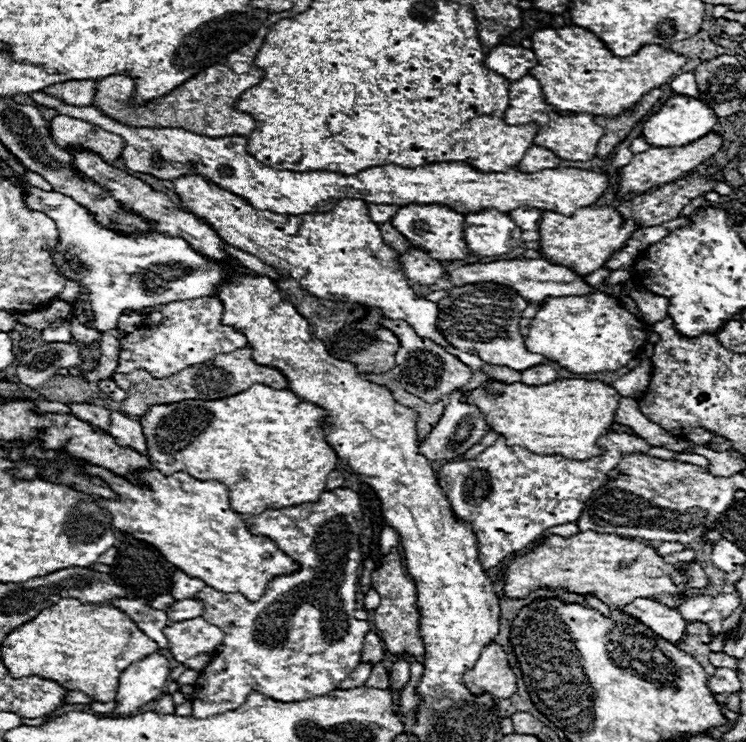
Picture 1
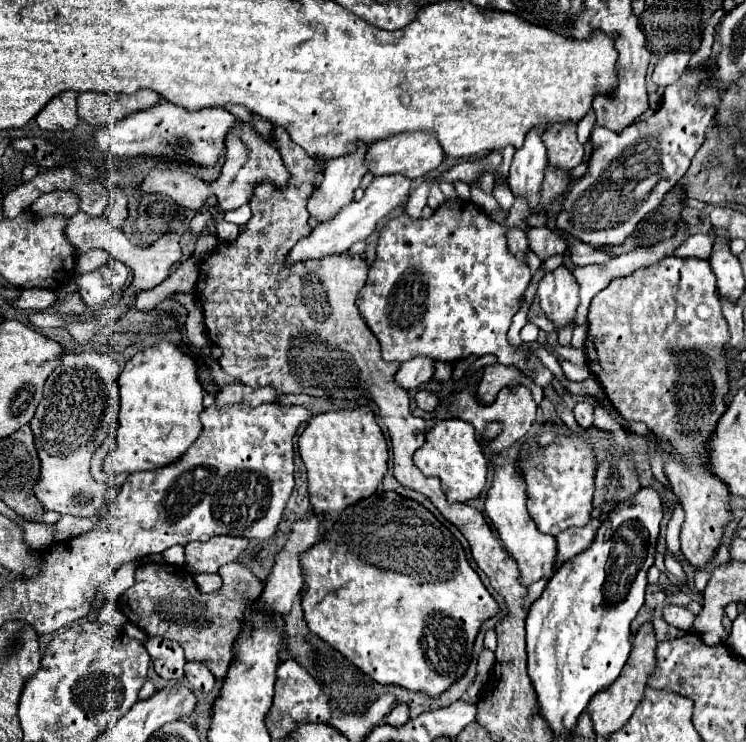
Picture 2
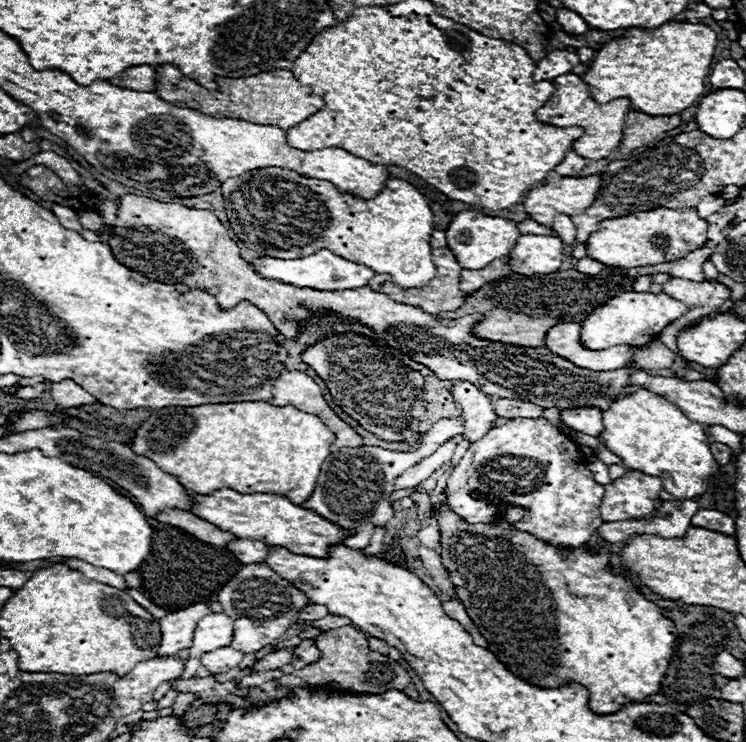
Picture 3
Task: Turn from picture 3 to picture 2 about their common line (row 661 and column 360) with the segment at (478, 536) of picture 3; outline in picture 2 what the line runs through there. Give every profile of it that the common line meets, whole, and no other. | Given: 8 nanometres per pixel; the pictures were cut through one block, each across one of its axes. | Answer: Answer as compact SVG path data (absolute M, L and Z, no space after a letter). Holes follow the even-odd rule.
M378 492L372 494L364 500L358 500L356 504L350 504L340 518L334 522L332 530L328 530L324 536L318 538L314 546L310 546L302 556L300 556L300 568L302 576L306 582L306 590L302 592L302 608L304 608L304 620L310 628L312 634L316 634L320 640L330 644L334 650L338 650L344 658L348 658L352 664L356 664L364 674L368 674L372 680L380 684L398 684L404 686L406 690L422 690L430 696L442 694L452 682L456 682L468 668L468 662L472 658L472 644L474 638L480 630L480 624L494 614L498 614L498 604L482 584L480 576L476 570L468 564L464 556L462 544L454 538L454 534L420 502L412 498L404 498L396 492Z

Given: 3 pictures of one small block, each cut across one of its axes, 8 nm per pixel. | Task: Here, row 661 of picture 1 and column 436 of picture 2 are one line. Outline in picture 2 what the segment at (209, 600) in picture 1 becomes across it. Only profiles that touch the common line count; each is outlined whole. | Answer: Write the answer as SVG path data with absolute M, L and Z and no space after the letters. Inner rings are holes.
M516 196L510 216L498 224L490 220L478 204L456 198L444 202L432 218L408 220L408 216L398 216L384 226L376 246L376 260L368 270L366 286L356 300L360 316L382 346L384 360L404 362L416 356L426 356L440 362L456 362L466 354L494 354L500 364L518 366L530 376L524 362L526 352L514 350L506 338L512 316L520 310L520 298L530 282L528 266L516 260L508 250L506 232L510 228L530 228L526 220L534 214L528 206L524 196Z

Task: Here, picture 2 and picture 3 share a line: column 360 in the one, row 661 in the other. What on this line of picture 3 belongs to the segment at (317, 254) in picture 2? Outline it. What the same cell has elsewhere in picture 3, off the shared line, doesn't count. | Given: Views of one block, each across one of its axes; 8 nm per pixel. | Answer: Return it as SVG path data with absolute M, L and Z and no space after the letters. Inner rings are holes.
M220 648L220 650L212 650L208 654L200 656L200 664L204 668L208 668L212 674L220 674L220 672L228 672L232 668L236 668L242 662L244 654L238 650L228 648Z

